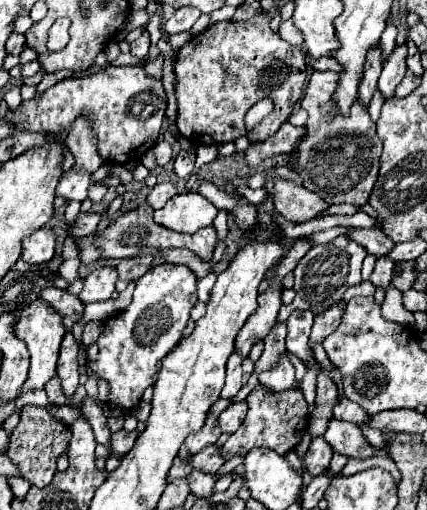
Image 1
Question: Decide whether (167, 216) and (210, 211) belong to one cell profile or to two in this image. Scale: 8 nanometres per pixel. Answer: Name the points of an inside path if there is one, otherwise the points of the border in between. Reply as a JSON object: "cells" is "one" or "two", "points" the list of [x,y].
{"cells":"one","points":[[189,213]]}

